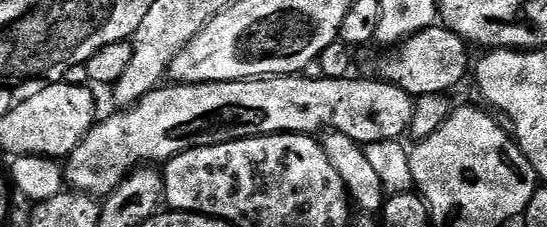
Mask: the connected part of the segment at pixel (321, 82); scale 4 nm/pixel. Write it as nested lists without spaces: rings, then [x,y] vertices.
[[[270,76],[268,78],[250,78],[243,82],[190,82],[188,84],[162,85],[147,96],[140,98],[137,105],[122,109],[120,112],[113,112],[117,114],[111,115],[110,118],[102,117],[100,121],[90,128],[87,136],[69,153],[68,159],[64,163],[63,169],[66,183],[72,189],[82,190],[85,194],[107,196],[122,180],[128,178],[134,170],[144,167],[146,164],[164,164],[175,157],[176,154],[182,154],[184,150],[190,150],[193,146],[212,146],[214,142],[231,142],[234,138],[258,138],[264,134],[311,134],[317,136],[322,132],[332,132],[343,136],[351,136],[351,140],[355,140],[361,143],[362,146],[367,147],[379,140],[401,140],[406,137],[411,112],[413,111],[414,97],[397,84],[386,80],[376,82],[373,78],[357,78],[358,76],[347,78],[305,77],[309,76]]]

